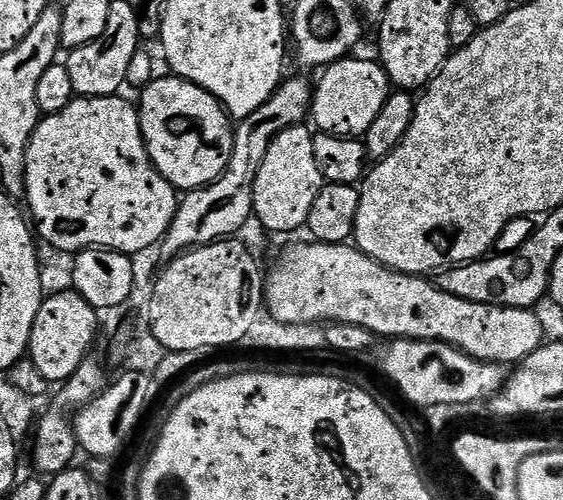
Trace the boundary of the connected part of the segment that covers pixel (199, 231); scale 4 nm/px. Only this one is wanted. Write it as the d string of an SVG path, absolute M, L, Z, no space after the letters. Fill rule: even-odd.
M303 76L290 78L283 80L270 101L236 125L233 152L223 176L206 187L188 191L182 197L175 218L167 230L167 236L161 242L162 256L166 261L178 258L182 253L197 246L234 237L247 220L250 221L254 213L253 184L256 183L261 163L272 140L285 128L300 125L310 113L313 97L312 81Z

